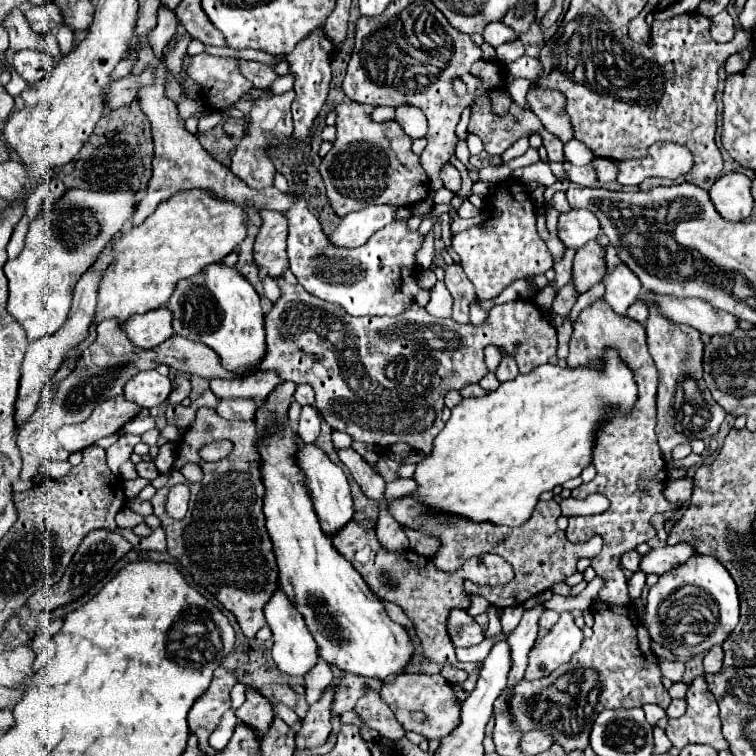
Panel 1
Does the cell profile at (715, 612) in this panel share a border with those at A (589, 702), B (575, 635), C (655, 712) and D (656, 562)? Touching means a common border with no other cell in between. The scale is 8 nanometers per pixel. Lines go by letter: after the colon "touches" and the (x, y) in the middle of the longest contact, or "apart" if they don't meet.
A: touches (644, 629)
B: apart
C: apart
D: touches (676, 565)

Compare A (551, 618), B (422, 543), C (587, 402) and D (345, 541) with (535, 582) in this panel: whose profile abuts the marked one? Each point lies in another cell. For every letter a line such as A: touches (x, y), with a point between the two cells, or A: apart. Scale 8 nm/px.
A: apart
B: touches (428, 534)
C: touches (486, 522)
D: touches (476, 582)

